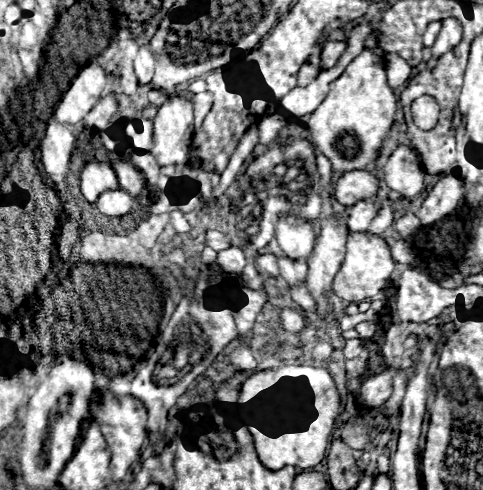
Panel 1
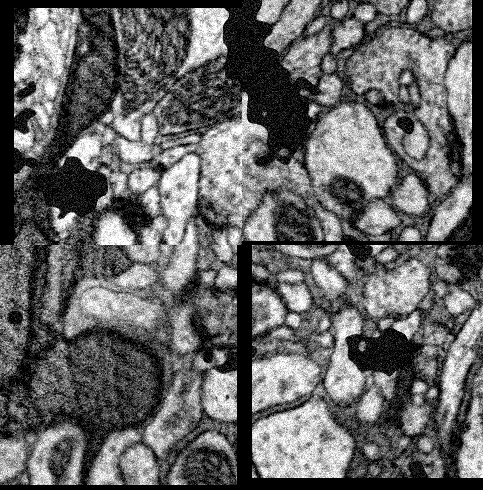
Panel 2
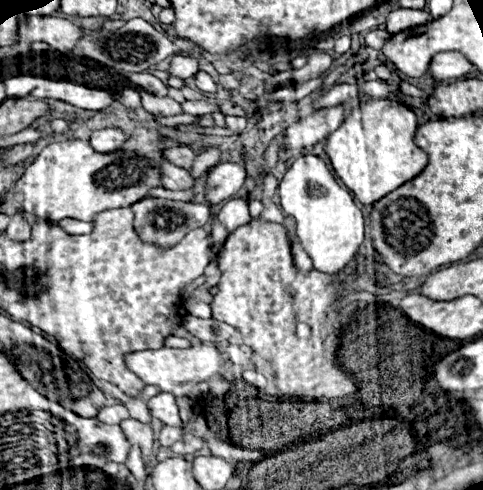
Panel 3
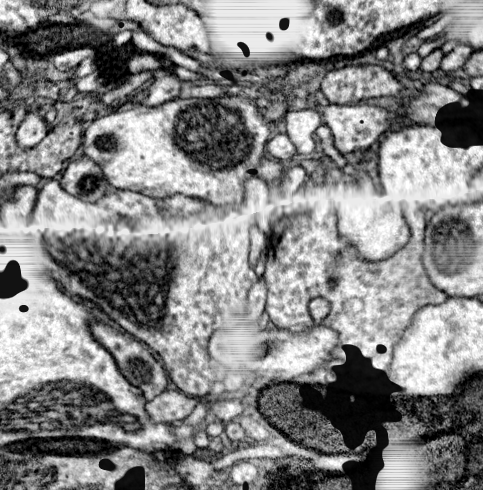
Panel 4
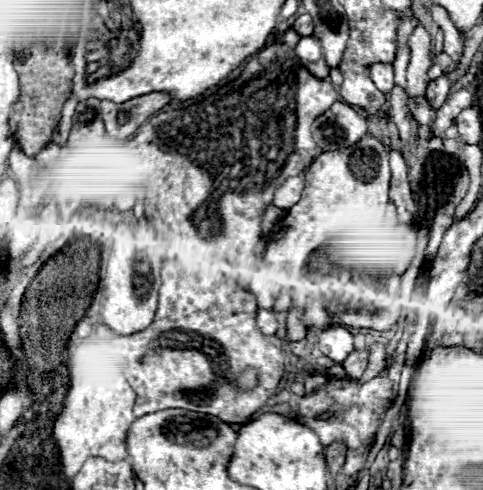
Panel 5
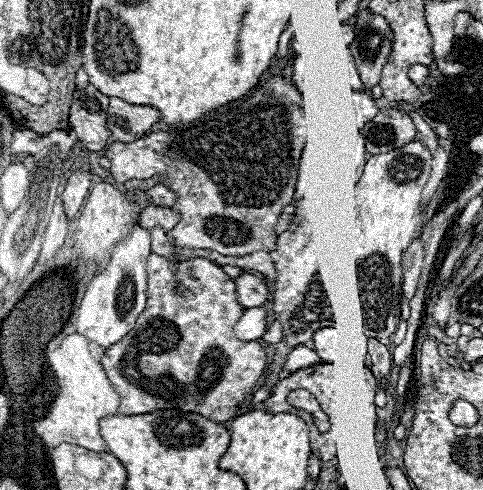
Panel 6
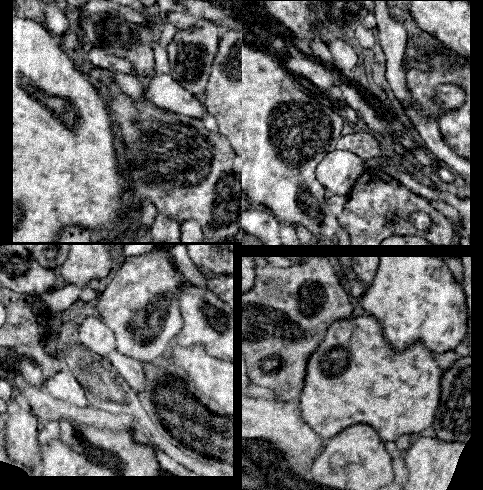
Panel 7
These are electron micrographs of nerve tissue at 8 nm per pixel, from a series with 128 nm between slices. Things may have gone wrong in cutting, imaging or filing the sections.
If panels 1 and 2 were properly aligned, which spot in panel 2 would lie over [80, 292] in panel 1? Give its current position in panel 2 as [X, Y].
[70, 339]

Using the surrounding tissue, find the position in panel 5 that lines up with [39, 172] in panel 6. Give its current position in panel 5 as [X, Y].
[25, 193]

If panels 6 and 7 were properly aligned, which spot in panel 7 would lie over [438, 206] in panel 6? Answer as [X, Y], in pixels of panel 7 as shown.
[251, 39]

